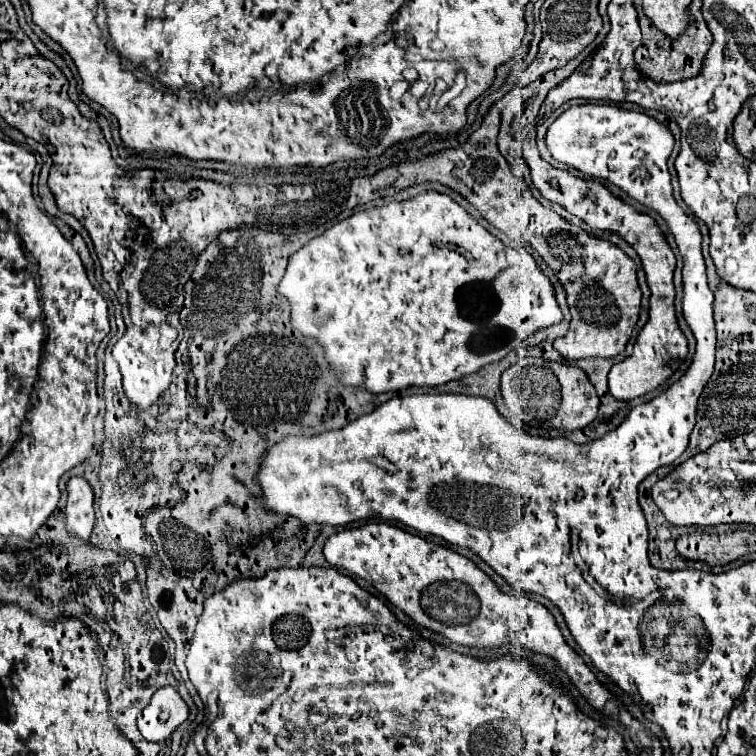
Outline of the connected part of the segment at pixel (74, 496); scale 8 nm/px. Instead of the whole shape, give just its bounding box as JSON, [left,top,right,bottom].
[65,478,95,540]

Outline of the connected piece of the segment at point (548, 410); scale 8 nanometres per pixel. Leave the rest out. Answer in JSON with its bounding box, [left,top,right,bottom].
[501,356,599,432]

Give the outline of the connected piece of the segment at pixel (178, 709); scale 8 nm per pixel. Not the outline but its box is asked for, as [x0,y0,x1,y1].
[137,686,189,742]

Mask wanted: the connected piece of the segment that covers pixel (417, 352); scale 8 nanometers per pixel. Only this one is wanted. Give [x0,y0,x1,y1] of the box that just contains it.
[279,190,563,394]

